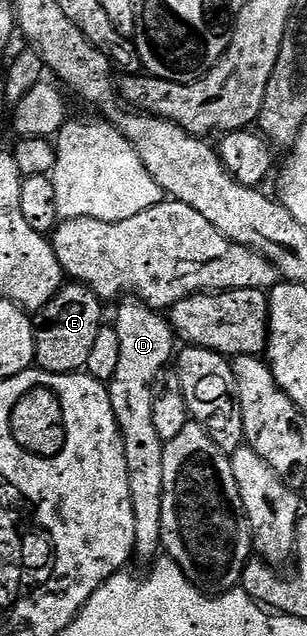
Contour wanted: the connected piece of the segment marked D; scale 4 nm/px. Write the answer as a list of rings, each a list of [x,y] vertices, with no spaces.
[[[125,301],[121,305],[122,307],[117,311],[117,320],[115,320],[115,326],[119,333],[119,369],[115,369],[115,377],[108,380],[107,386],[111,397],[111,409],[115,411],[115,421],[121,430],[123,453],[127,461],[131,505],[135,513],[133,553],[138,560],[141,558],[153,561],[158,558],[159,552],[162,550],[161,522],[163,521],[163,453],[165,452],[165,443],[159,437],[159,433],[155,433],[155,421],[151,418],[151,405],[155,394],[155,384],[165,369],[161,367],[167,366],[168,363],[170,366],[171,360],[174,358],[175,336],[173,328],[169,326],[168,318],[162,312],[154,311],[152,307],[148,307],[140,301]]]

